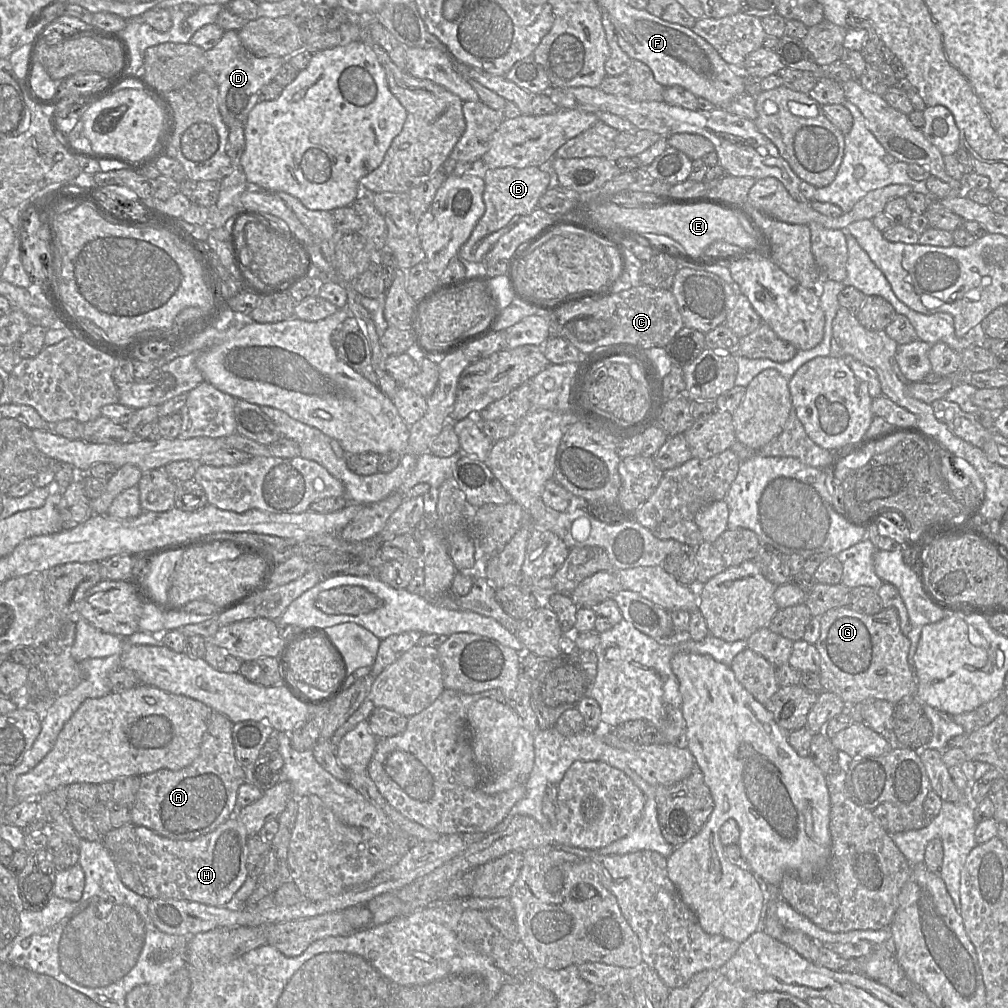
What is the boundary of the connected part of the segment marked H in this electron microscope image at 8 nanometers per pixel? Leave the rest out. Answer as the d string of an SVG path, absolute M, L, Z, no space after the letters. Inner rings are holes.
M236 812L214 831L194 840L171 840L130 822L113 828L101 841L111 854L123 884L138 895L226 907L248 878L248 837Z

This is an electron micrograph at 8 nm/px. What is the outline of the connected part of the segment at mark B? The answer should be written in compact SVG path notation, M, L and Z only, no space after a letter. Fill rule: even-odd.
M505 167L481 170L485 188L483 201L485 212L473 229L469 239L461 246L457 257L470 265L470 270L481 270L482 261L498 239L510 231L521 219L531 214L541 196L547 191L550 176L538 167Z

